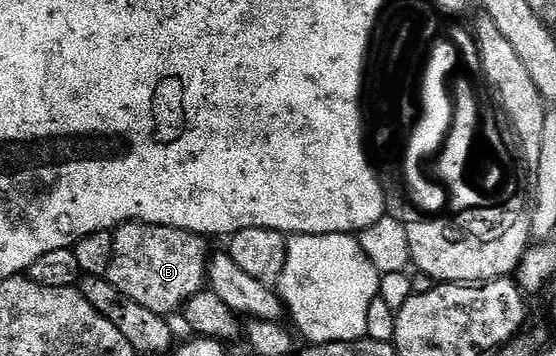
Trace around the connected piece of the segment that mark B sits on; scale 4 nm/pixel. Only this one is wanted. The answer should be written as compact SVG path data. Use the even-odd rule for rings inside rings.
M130 222L113 232L113 241L115 255L108 280L131 302L139 302L155 314L168 318L180 313L185 303L206 287L211 255L206 237L162 224Z

